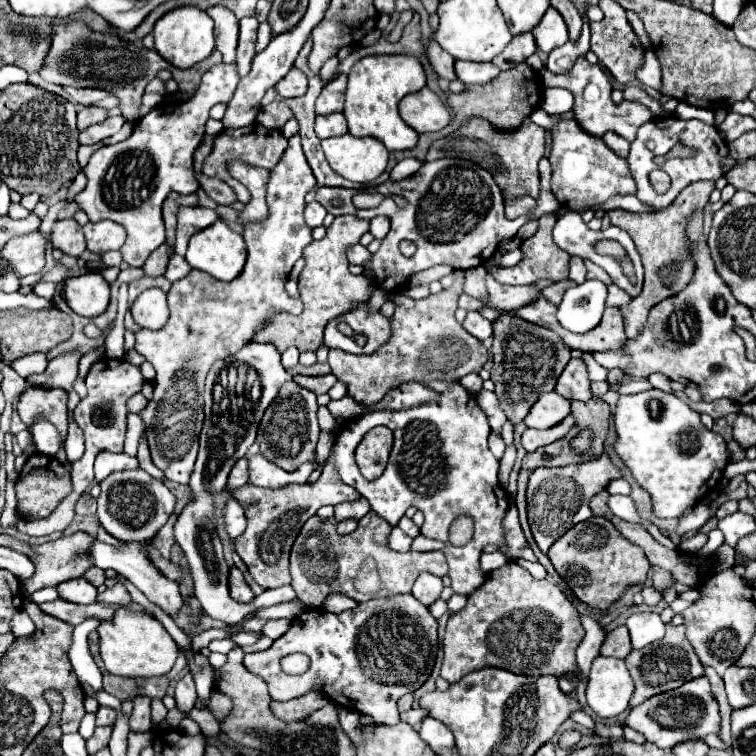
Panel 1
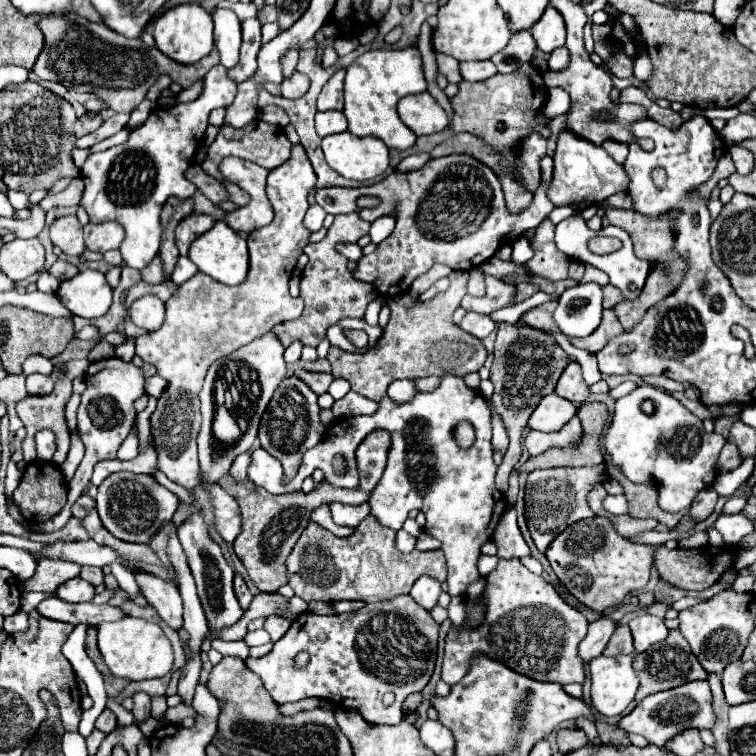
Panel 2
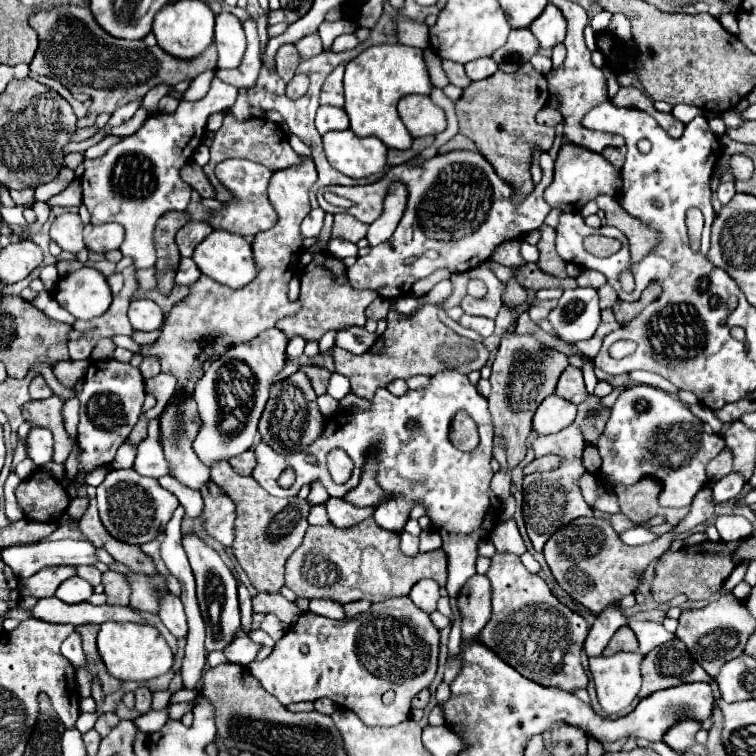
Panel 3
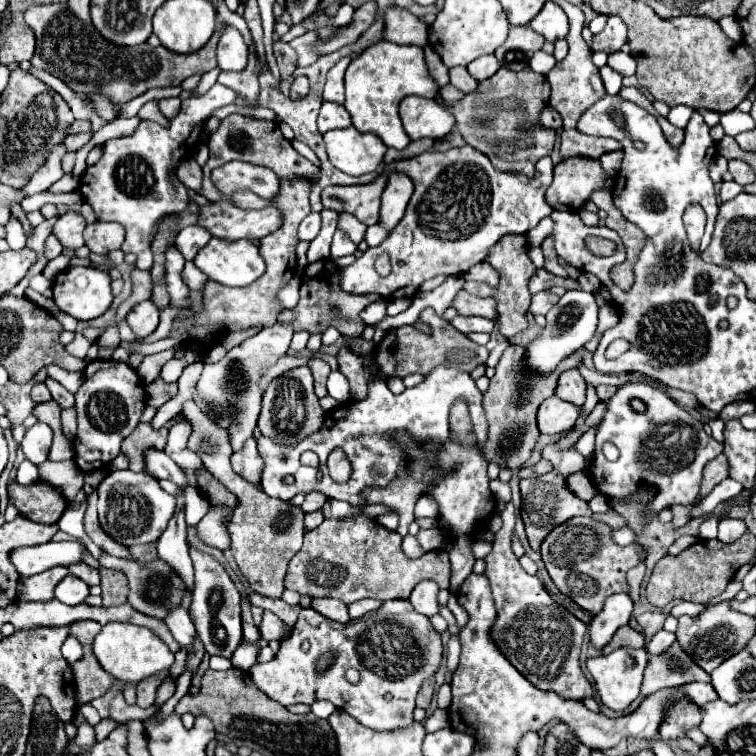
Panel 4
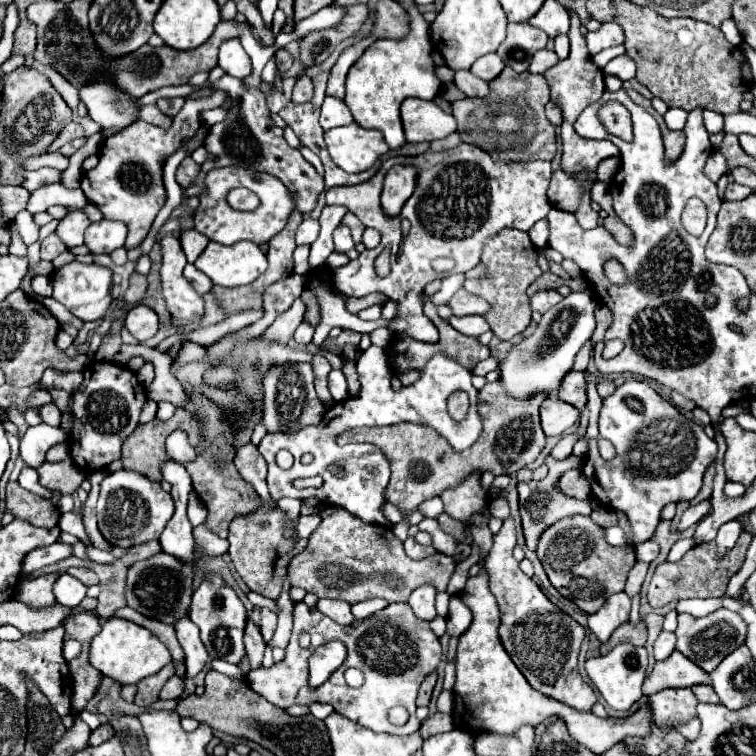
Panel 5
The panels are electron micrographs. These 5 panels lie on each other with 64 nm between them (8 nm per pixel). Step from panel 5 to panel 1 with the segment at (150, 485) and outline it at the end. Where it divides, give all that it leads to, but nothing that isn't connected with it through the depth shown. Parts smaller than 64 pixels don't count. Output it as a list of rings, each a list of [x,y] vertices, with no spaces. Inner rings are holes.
[[[142,468],[114,472],[100,482],[100,488],[102,492],[98,496],[98,520],[108,534],[122,542],[152,540],[154,534],[166,524],[176,506],[176,498],[164,486],[164,482],[152,478]]]

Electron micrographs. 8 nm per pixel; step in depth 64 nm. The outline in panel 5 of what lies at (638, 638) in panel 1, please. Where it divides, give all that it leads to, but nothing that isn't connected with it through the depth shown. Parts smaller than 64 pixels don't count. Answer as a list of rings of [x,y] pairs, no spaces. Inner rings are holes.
[[[660,632],[658,640],[654,642],[654,658],[656,660],[666,660],[674,652],[676,636],[672,632]]]

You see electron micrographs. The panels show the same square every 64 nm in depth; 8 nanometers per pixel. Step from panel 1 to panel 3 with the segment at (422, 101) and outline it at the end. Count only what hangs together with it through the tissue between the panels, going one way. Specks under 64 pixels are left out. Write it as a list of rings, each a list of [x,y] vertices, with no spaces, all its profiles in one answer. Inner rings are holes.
[[[404,96],[400,102],[398,102],[398,114],[404,122],[404,126],[408,128],[410,136],[412,138],[420,138],[420,136],[436,136],[440,132],[446,130],[446,116],[444,116],[444,110],[438,108],[430,96]]]

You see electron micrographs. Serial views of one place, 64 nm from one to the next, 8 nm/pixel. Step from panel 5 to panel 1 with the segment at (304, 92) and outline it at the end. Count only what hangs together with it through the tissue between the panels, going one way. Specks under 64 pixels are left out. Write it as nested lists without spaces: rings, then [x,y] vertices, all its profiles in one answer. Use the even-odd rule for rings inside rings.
[[[292,68],[278,84],[276,84],[276,90],[282,98],[296,98],[296,96],[302,96],[306,90],[308,90],[308,78],[298,70],[298,68]]]

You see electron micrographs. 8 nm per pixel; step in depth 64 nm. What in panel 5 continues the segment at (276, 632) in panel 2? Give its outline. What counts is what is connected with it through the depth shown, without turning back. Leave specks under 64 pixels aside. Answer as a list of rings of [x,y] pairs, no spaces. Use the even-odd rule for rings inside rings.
[[[260,608],[260,614],[262,614],[262,622],[260,622],[260,632],[264,636],[266,642],[270,642],[274,630],[276,630],[276,614],[268,608]]]

